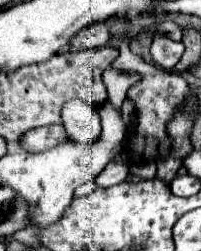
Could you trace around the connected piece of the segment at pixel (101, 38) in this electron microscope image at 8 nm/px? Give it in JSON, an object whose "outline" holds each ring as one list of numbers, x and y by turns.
{"outline":[[97,23,97,25,89,25,85,27,81,33,77,33,71,39,71,45,75,49,97,49,103,47,111,41,111,33,107,29,105,23]]}

